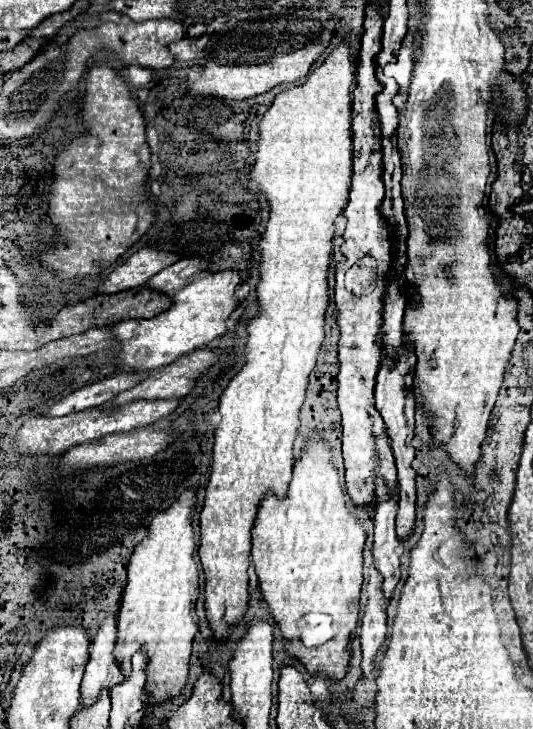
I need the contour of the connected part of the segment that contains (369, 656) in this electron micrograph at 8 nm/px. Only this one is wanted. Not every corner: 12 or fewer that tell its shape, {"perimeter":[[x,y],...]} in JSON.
{"perimeter":[[372,566],[366,580],[368,604],[362,632],[362,672],[374,670],[384,644],[386,602],[380,574]]}

